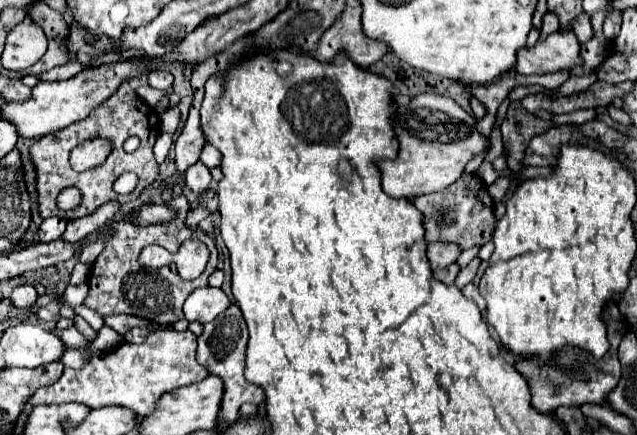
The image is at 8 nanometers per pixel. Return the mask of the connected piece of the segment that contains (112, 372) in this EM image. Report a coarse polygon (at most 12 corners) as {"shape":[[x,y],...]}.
{"shape":[[158,330],[64,368],[30,404],[124,406],[140,418],[200,382],[190,330]]}

